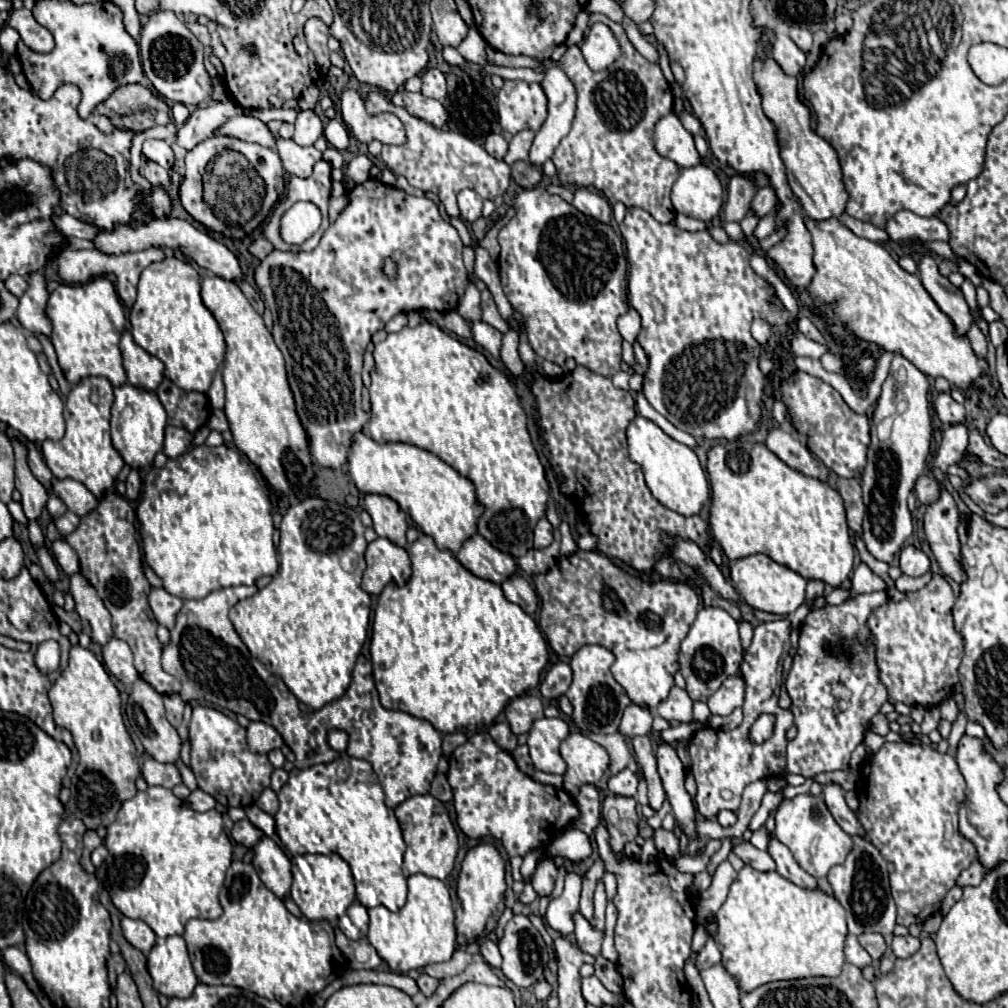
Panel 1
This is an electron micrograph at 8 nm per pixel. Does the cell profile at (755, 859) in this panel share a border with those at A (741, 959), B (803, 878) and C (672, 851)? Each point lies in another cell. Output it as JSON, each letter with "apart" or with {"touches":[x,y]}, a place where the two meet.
{"A":{"touches":[757,870]},"B":{"touches":[772,858]},"C":"apart"}

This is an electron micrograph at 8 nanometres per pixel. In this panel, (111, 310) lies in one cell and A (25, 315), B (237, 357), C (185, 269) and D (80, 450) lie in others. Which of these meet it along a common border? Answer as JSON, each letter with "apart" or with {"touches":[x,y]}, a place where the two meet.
{"A":{"touches":[49,317]},"B":"apart","C":{"touches":[127,318]},"D":{"touches":[95,375]}}

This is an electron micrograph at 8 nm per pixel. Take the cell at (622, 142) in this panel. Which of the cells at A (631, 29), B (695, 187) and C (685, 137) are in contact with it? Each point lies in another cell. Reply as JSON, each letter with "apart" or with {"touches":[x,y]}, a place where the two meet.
{"A":{"touches":[635,47]},"B":{"touches":[670,192]},"C":{"touches":[654,145]}}

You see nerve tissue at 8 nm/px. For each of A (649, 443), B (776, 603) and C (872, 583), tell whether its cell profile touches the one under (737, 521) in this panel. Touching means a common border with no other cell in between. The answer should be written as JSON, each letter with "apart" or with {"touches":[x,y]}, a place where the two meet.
{"A":{"touches":[710,488]},"B":{"touches":[773,561]},"C":{"touches":[849,577]}}

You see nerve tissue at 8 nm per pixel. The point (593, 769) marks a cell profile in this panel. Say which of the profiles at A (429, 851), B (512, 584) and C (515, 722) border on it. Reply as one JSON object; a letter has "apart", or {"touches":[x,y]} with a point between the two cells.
{"A":"apart","B":"apart","C":"apart"}

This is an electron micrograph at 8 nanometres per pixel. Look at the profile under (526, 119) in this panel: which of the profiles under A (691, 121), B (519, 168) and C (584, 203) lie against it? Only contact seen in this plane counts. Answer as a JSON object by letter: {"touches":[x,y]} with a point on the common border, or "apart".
{"A":"apart","B":"apart","C":"apart"}

